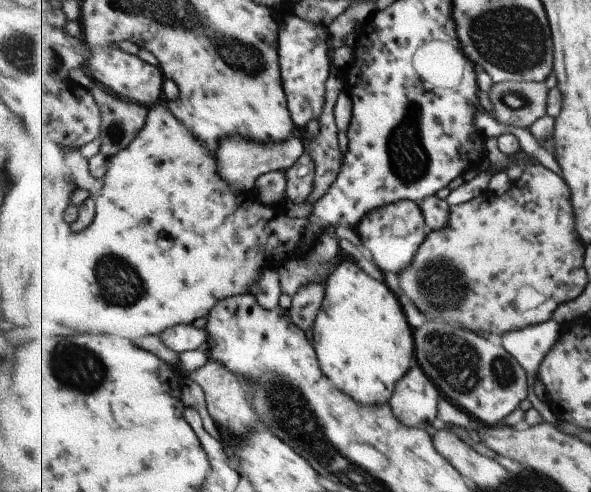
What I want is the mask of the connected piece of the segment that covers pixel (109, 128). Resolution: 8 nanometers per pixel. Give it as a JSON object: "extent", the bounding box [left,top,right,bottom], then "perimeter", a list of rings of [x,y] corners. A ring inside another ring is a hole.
{"extent":[92,84,150,158],"perimeter":[[[94,84],[92,94],[101,108],[101,152],[112,158],[125,150],[146,127],[150,109],[107,91],[101,84]]]}

